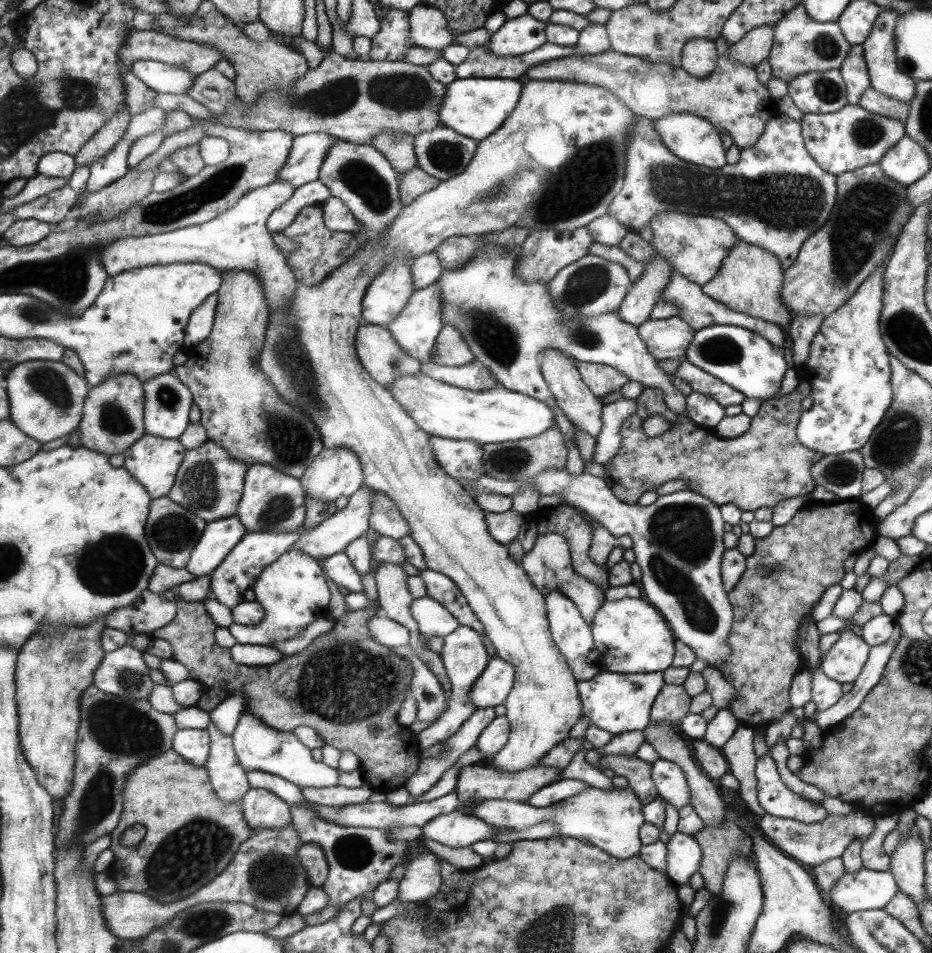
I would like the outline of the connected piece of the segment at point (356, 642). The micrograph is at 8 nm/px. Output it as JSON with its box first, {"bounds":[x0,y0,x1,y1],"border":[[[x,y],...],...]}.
{"bounds":[151,559,419,794],"border":[[[370,559],[369,572],[361,578],[361,592],[369,602],[369,607],[361,610],[346,611],[341,618],[333,620],[331,628],[325,634],[313,638],[301,652],[291,656],[283,655],[274,664],[267,666],[243,666],[232,661],[229,648],[221,648],[215,644],[215,630],[217,626],[207,614],[204,604],[199,601],[191,602],[178,595],[178,613],[171,624],[153,634],[151,639],[167,641],[173,651],[173,658],[190,668],[191,679],[202,684],[205,689],[213,686],[226,686],[226,693],[234,690],[244,691],[245,711],[260,717],[271,728],[280,729],[281,732],[292,734],[297,726],[312,728],[323,740],[339,751],[352,752],[360,761],[360,771],[364,783],[371,787],[375,794],[387,794],[389,790],[399,789],[408,781],[408,778],[417,770],[419,764],[419,746],[413,746],[413,734],[405,730],[405,726],[396,721],[397,711],[401,708],[403,700],[409,694],[409,685],[412,682],[412,668],[407,660],[395,655],[387,646],[377,644],[369,636],[368,621],[375,614],[380,613],[378,594],[374,580],[375,571],[384,564]]]}

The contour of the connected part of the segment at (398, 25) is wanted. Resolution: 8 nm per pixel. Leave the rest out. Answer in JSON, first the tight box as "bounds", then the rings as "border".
{"bounds":[369,4,412,61],"border":[[[380,4],[381,23],[379,32],[371,38],[369,59],[371,61],[403,61],[405,51],[412,46],[409,33],[408,11],[397,10]]]}

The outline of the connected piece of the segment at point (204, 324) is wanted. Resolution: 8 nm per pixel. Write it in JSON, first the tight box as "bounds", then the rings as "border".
{"bounds":[184,294,218,348],"border":[[[215,294],[209,295],[208,299],[205,299],[204,303],[192,314],[192,318],[186,328],[184,340],[186,348],[196,347],[197,344],[207,338],[213,324],[213,317],[216,314],[216,305],[218,303]]]}

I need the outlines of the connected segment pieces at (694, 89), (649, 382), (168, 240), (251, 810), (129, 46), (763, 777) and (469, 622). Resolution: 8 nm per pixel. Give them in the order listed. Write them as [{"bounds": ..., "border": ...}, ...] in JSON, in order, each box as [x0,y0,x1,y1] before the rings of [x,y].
[{"bounds":[522,36,780,150],"border":[[[719,36],[715,46],[716,69],[705,78],[694,78],[680,67],[651,63],[609,50],[597,55],[565,56],[535,64],[531,69],[525,70],[522,76],[528,80],[558,80],[601,86],[624,102],[625,108],[652,121],[679,111],[705,117],[718,132],[727,131],[731,135],[732,144],[741,150],[755,143],[763,134],[768,120],[780,112],[776,102],[769,97],[767,86],[757,81],[755,70],[733,63],[727,57],[731,44],[725,43]]]},{"bounds":[436,250,687,443],"border":[[[481,250],[479,258],[475,256],[456,270],[443,270],[442,275],[436,280],[441,297],[441,316],[444,325],[453,325],[464,337],[465,344],[473,356],[489,369],[496,377],[496,382],[503,388],[513,392],[524,393],[525,396],[533,397],[535,400],[544,401],[555,413],[556,427],[564,434],[566,440],[575,443],[574,426],[565,418],[565,415],[558,409],[556,401],[549,389],[543,384],[543,373],[540,372],[538,359],[545,349],[555,349],[559,352],[574,356],[575,360],[589,364],[604,364],[616,368],[622,372],[629,381],[643,383],[644,388],[658,388],[664,393],[664,403],[673,412],[685,412],[687,397],[679,392],[673,380],[667,372],[663,372],[657,365],[657,360],[652,356],[644,344],[643,339],[635,325],[631,325],[620,319],[617,312],[607,312],[594,316],[572,316],[564,318],[564,313],[557,309],[556,302],[548,295],[547,281],[528,282],[516,276],[516,260],[519,259],[519,252],[512,254],[499,254],[497,264],[489,266],[489,250]]]},{"bounds":[100,181,296,312],"border":[[[273,181],[265,186],[250,188],[249,191],[244,192],[236,200],[233,206],[229,207],[227,211],[223,211],[220,215],[217,215],[215,219],[171,232],[147,236],[128,236],[105,243],[100,250],[101,262],[107,269],[110,277],[117,276],[122,272],[127,272],[134,268],[157,264],[175,264],[177,262],[185,264],[186,262],[191,263],[194,261],[211,265],[218,271],[223,272],[246,270],[246,272],[253,272],[256,273],[256,276],[259,276],[260,284],[263,284],[264,296],[268,300],[268,312],[283,309],[289,303],[289,299],[294,295],[296,280],[293,276],[292,269],[287,263],[285,254],[273,242],[272,233],[268,231],[266,222],[268,216],[276,208],[279,208],[281,204],[289,200],[294,190],[295,187],[289,184],[289,181]]]},{"bounds":[239,787,291,832],"border":[[[252,787],[239,800],[245,820],[256,832],[261,829],[276,829],[291,823],[289,805],[272,792]]]},{"bounds":[119,31,221,74],"border":[[[129,31],[127,43],[123,44],[123,49],[119,53],[121,64],[123,64],[123,73],[131,70],[131,66],[138,61],[157,61],[171,66],[179,66],[189,74],[201,74],[211,68],[221,59],[221,52],[213,50],[207,44],[191,42],[183,40],[183,38],[173,38],[173,36],[166,36],[157,31]]]},{"bounds":[754,754,828,824],"border":[[[768,754],[757,758],[754,777],[758,803],[767,814],[803,824],[821,822],[828,815],[819,804],[791,793],[781,783],[776,764]]]},{"bounds":[418,569,484,634],"border":[[[428,569],[419,572],[418,576],[425,584],[426,595],[446,608],[459,625],[484,634],[481,621],[477,620],[475,613],[468,607],[468,601],[447,576]]]}]

